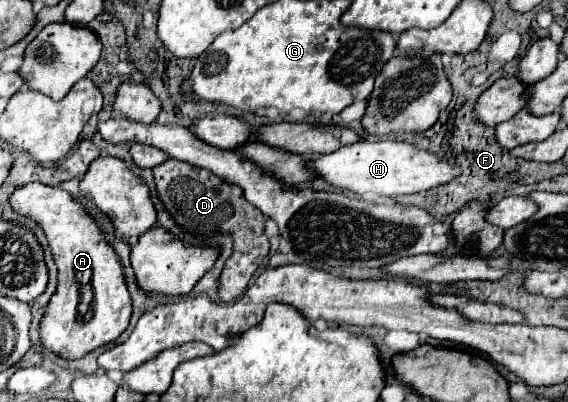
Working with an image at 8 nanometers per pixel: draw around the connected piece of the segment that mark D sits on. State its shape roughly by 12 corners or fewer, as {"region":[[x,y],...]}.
{"region":[[169,158],[159,198],[185,230],[231,232],[229,302],[269,254],[263,212],[237,184]]}

